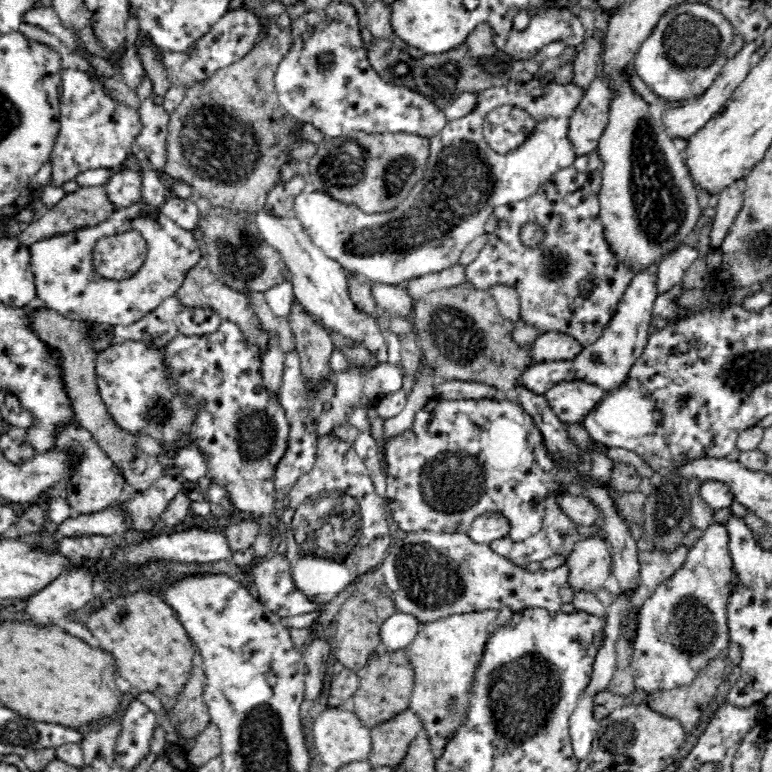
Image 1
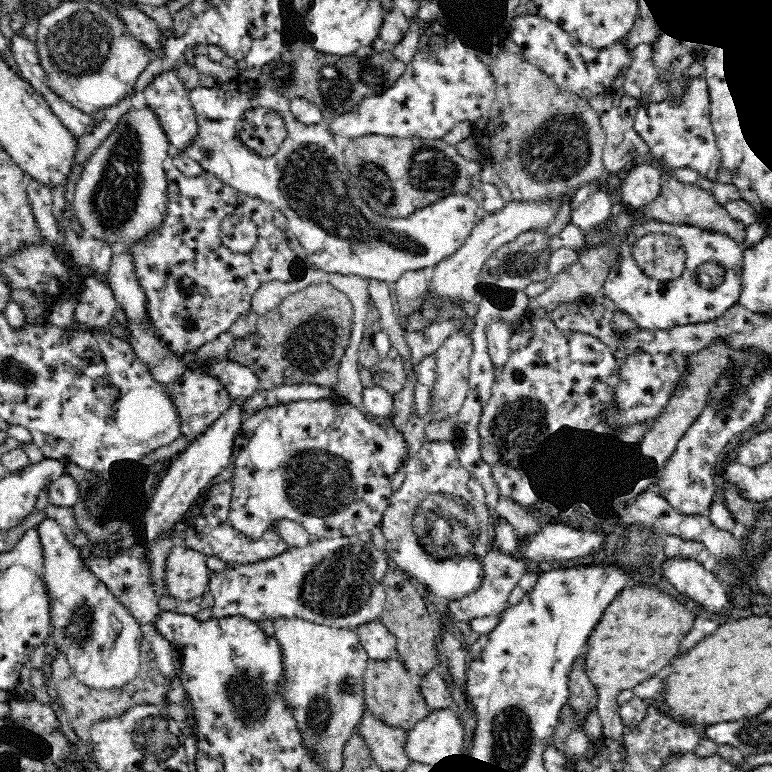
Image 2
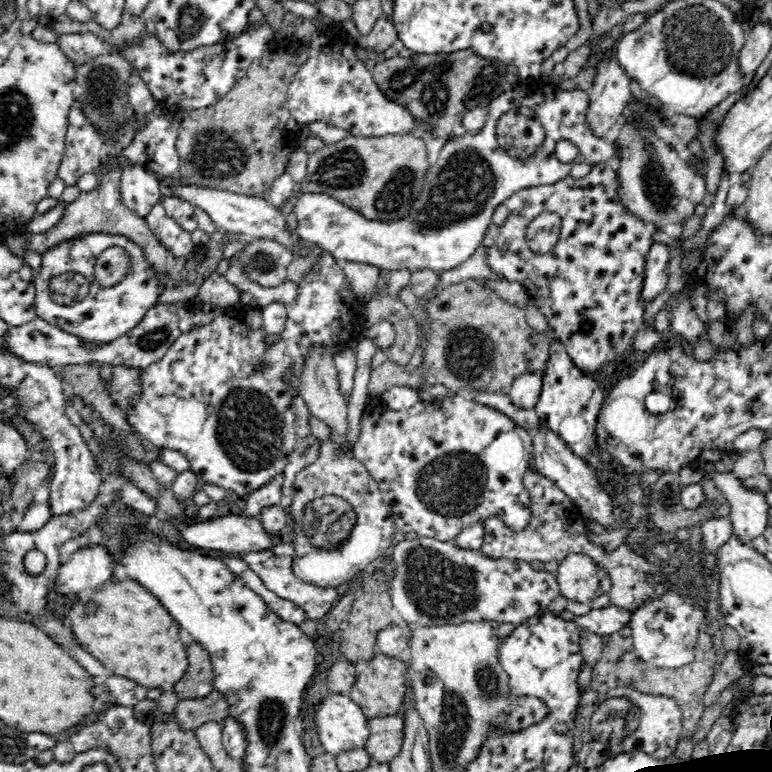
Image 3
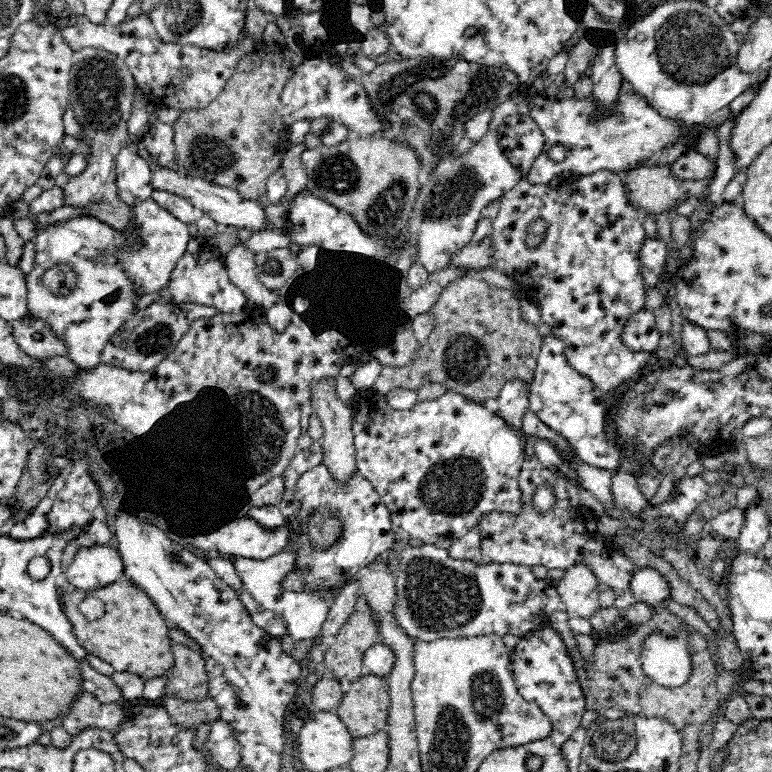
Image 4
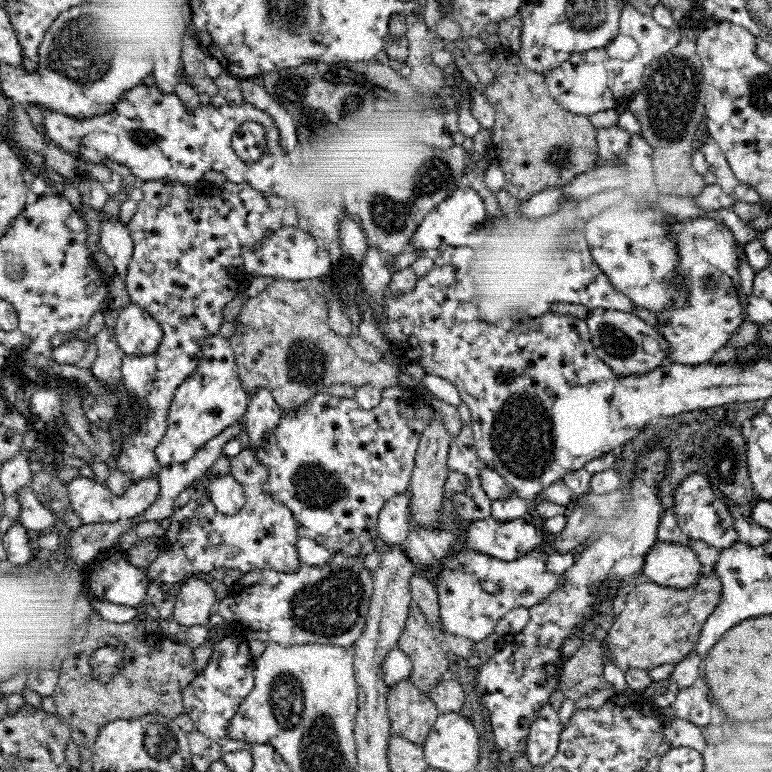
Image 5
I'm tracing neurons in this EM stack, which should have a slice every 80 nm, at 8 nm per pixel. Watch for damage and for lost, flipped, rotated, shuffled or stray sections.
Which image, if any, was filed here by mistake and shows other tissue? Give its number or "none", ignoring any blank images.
none

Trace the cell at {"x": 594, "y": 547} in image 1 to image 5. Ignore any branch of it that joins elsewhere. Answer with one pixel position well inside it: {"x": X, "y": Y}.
{"x": 196, "y": 603}

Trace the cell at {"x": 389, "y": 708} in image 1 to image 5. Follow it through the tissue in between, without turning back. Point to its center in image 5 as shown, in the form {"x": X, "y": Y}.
{"x": 413, "y": 715}

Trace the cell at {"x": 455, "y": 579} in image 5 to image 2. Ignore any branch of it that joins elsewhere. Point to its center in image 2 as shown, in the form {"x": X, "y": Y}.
{"x": 502, "y": 573}

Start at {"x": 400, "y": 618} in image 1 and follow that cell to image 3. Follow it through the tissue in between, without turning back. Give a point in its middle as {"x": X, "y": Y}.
{"x": 392, "y": 642}

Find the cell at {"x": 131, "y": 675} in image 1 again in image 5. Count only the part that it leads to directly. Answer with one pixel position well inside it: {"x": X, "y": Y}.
{"x": 646, "y": 635}

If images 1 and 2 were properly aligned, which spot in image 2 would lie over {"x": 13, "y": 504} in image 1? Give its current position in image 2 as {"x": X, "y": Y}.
{"x": 758, "y": 504}

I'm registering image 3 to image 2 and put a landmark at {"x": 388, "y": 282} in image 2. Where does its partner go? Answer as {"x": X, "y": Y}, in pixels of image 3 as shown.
{"x": 386, "y": 278}

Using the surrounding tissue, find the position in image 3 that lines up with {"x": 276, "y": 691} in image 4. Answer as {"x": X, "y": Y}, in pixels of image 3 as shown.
{"x": 288, "y": 674}

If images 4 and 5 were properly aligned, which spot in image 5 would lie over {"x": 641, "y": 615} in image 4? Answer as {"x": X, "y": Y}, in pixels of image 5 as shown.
{"x": 130, "y": 615}

